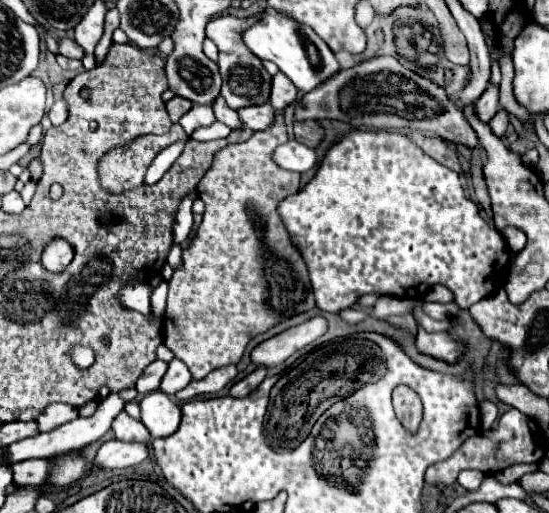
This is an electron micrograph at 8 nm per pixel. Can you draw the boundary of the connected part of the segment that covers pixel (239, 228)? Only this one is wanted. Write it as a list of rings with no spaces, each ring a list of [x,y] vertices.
[[[279,114],[279,122],[275,122],[271,130],[255,132],[247,142],[219,150],[211,170],[207,170],[197,184],[199,198],[205,202],[203,222],[197,228],[191,246],[183,250],[181,266],[169,280],[163,318],[165,346],[171,348],[175,358],[187,364],[195,380],[205,378],[215,368],[237,364],[251,338],[271,330],[271,326],[285,318],[315,308],[307,264],[291,242],[291,236],[277,212],[277,204],[295,194],[301,186],[299,172],[283,170],[273,162],[273,152],[283,142],[287,142],[287,130],[283,124],[283,114]]]

